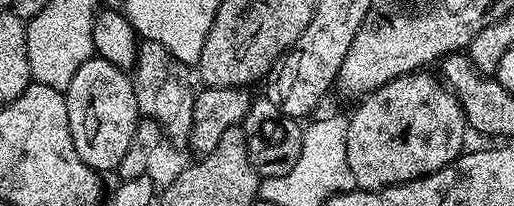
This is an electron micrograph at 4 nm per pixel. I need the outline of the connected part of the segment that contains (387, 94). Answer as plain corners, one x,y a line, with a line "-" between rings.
418,70
395,78
370,92
358,103
361,105
351,112
347,126
347,162
351,165
351,174
355,174
358,189
389,188
393,184
405,184
408,180
430,176
432,172
446,168
462,155
466,147
464,144
467,125
461,103
448,87
434,76
429,70

